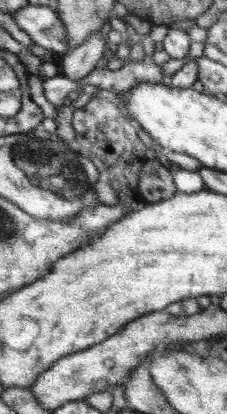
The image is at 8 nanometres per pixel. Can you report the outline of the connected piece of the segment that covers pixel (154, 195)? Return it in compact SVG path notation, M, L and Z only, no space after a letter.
M158 159L147 160L139 180L139 191L146 204L171 198L176 192L173 172L166 170Z

